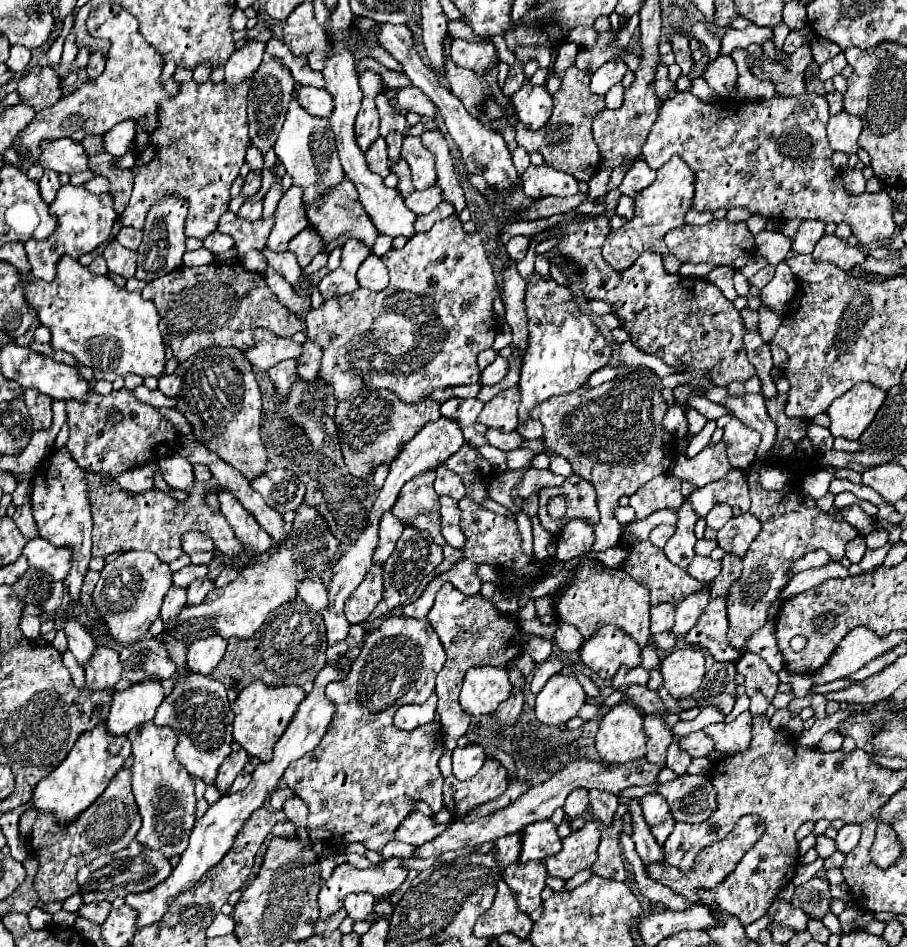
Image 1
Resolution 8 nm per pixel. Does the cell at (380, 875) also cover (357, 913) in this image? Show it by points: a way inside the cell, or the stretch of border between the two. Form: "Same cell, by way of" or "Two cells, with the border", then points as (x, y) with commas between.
Two cells, with the border (344, 907), (345, 898), (352, 893), (368, 892), (378, 899)

